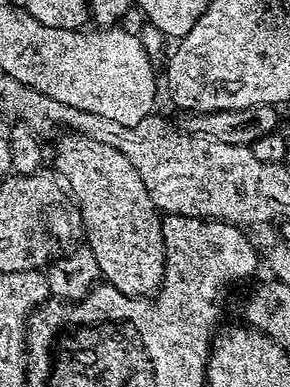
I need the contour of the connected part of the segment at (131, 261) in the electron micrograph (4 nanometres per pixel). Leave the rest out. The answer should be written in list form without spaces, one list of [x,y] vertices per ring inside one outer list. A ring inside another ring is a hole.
[[[62,133],[65,134],[57,141],[52,168],[67,186],[75,205],[77,200],[79,225],[85,228],[87,248],[94,253],[100,276],[128,297],[156,294],[165,274],[163,217],[155,203],[151,203],[151,195],[143,179],[139,179],[139,171],[135,171],[123,151],[107,143],[85,133]]]

